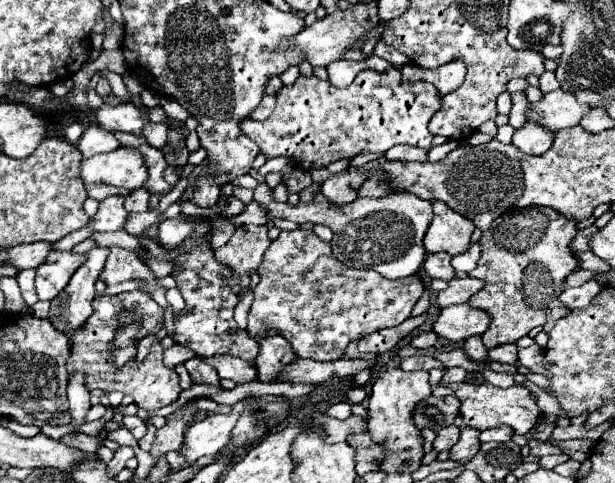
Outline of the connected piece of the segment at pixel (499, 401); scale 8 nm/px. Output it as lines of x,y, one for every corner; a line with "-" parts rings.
447,383
447,387
453,389
455,397
461,401
461,417
463,421
469,425
469,427
475,427
479,431
483,429
491,429
495,425
505,425
513,428
516,434
526,434
534,425
539,421
541,417
541,411
537,407
537,399
531,395
531,391
525,387
525,385
511,385
507,389
501,389
501,387
495,387
491,383
481,383
481,385
475,385
475,383

